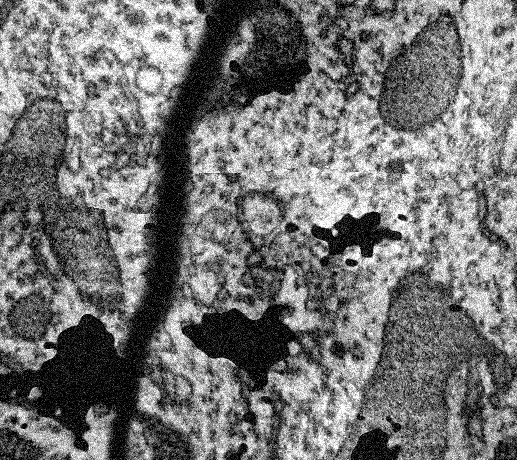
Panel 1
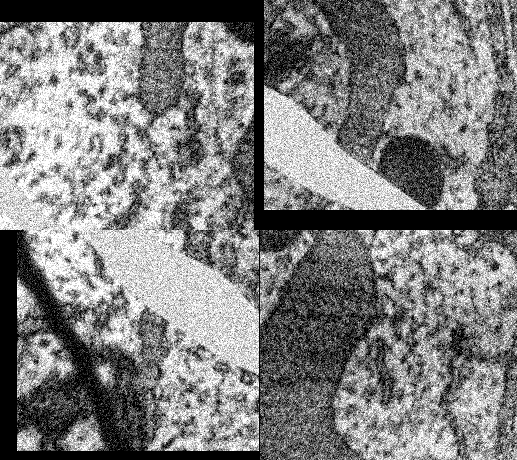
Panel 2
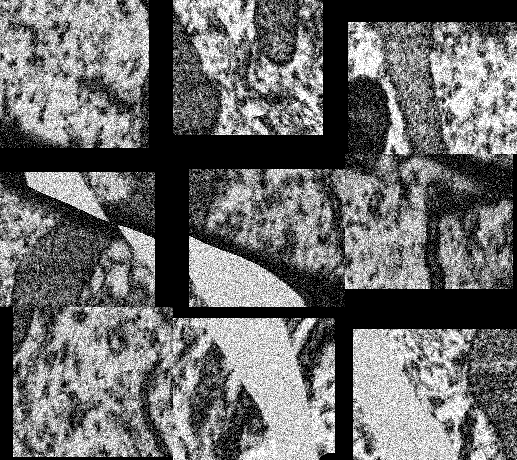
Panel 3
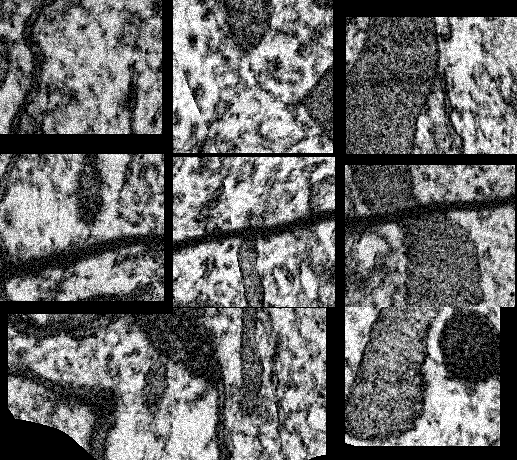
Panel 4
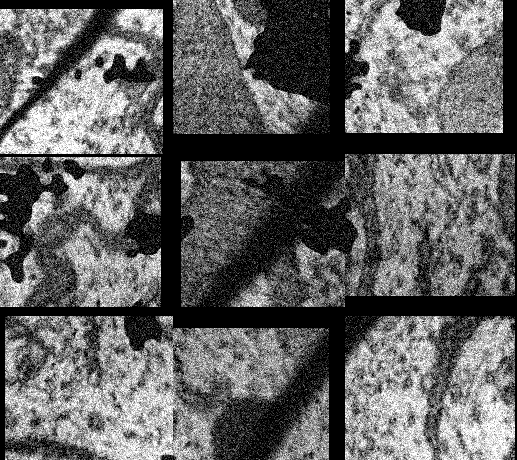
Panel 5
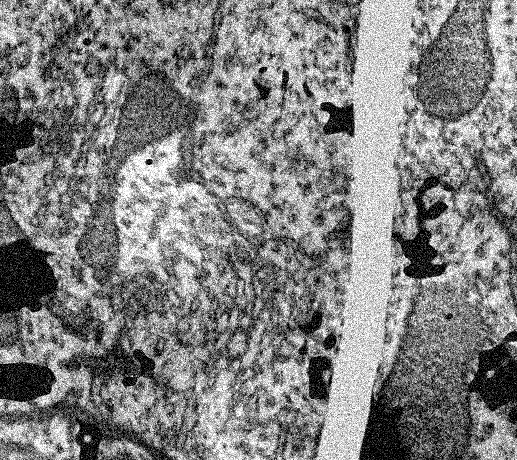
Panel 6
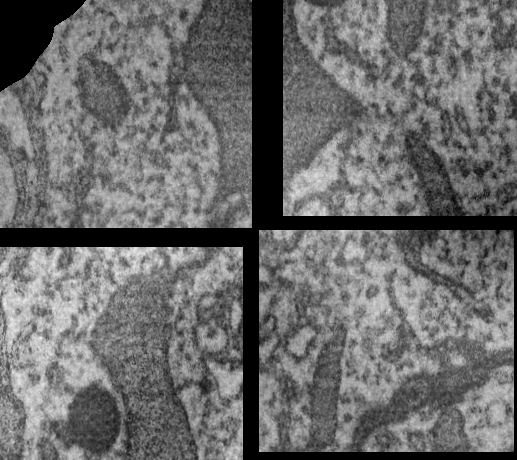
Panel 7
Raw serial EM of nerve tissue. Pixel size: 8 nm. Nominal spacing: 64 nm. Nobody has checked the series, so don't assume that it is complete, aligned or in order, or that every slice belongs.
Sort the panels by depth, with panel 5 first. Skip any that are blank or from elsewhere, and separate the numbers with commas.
5, 2, 3, 4, 7, 1, 6

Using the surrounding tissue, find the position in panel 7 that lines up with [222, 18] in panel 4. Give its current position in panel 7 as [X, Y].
[429, 51]

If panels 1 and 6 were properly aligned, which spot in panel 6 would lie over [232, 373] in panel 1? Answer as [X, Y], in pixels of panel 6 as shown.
[242, 402]

